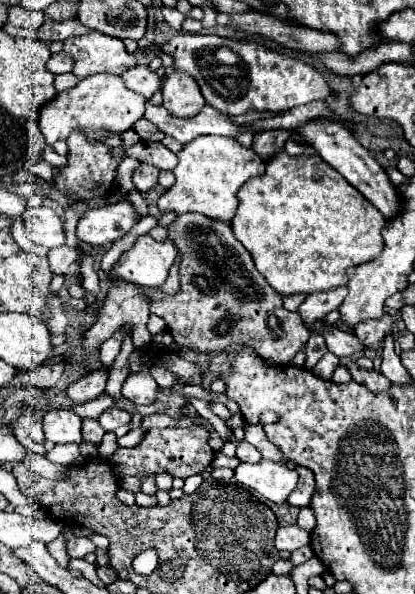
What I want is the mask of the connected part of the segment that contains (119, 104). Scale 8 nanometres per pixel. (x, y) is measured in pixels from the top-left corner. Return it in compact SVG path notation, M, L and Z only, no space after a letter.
M95 74L83 78L75 88L59 92L43 108L39 108L39 130L43 132L47 144L57 140L67 140L73 130L85 132L91 140L101 140L107 134L121 134L133 126L145 112L145 98L123 88L121 76Z

